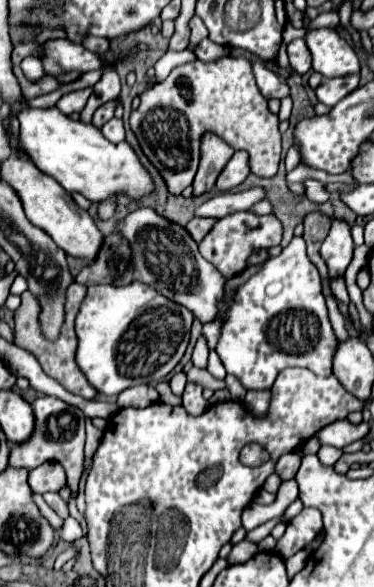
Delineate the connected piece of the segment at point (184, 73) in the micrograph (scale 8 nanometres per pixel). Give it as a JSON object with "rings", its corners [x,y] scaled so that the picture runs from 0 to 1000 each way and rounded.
{"rings":[[[604,94],[556,107],[524,101],[465,114],[444,138],[374,162],[374,182],[348,196],[348,220],[460,332],[481,332],[492,319],[513,315],[545,227],[583,230],[626,257],[658,257],[668,295],[727,302],[743,291],[743,199],[722,193],[717,175],[695,165],[674,111],[642,97]]]}

